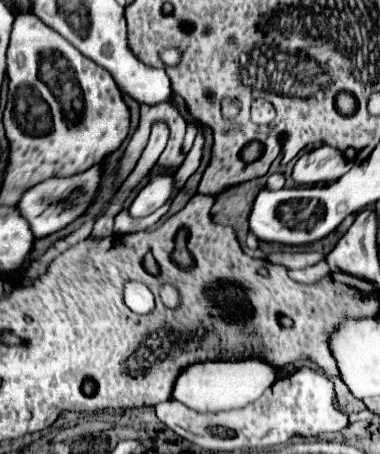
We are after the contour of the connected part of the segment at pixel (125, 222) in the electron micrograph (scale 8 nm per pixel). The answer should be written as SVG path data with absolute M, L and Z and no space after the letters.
M176 190L172 192L172 198L170 198L162 208L158 208L154 214L150 214L150 216L146 216L146 218L142 219L131 218L127 213L127 209L123 209L118 213L118 216L116 216L116 220L114 220L114 232L124 235L126 233L129 234L146 230L148 226L154 226L154 224L168 212L168 208L170 208L170 204L172 204L174 198L176 198Z

